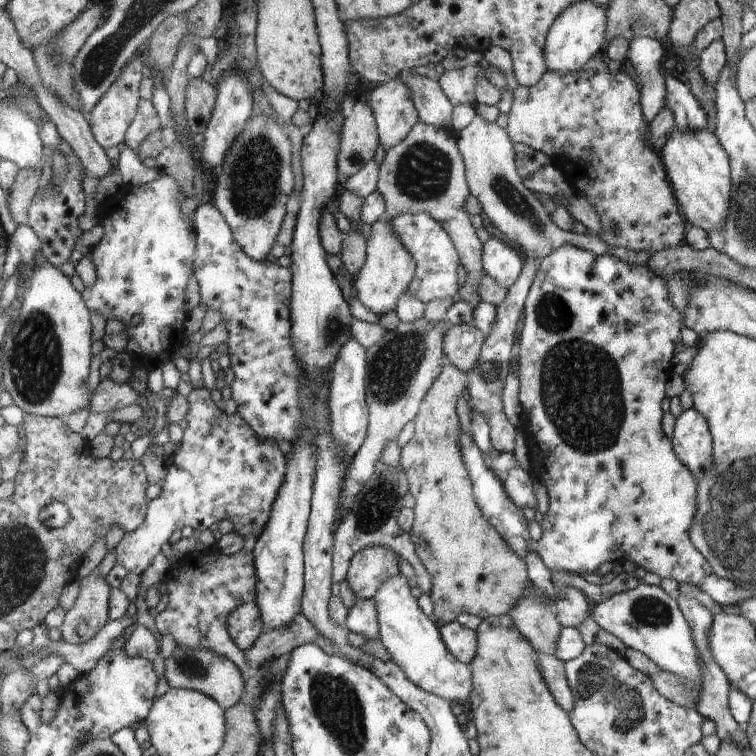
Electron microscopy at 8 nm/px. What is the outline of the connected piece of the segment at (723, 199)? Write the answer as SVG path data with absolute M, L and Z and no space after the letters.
M676 129L661 151L670 180L677 189L677 199L681 202L690 223L694 227L703 228L707 233L726 228L734 193L732 162L729 160L729 153L722 148L717 133L708 129L696 132L682 132Z

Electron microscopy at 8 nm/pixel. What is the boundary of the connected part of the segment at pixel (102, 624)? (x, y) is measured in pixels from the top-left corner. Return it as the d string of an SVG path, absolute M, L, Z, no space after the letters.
M98 568L83 578L78 602L67 612L60 627L63 639L74 644L86 644L94 640L96 634L104 630L112 620L112 591L108 576L102 576Z

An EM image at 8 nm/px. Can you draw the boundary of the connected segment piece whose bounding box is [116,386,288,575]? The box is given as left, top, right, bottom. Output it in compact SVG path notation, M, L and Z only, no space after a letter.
M206 386L188 388L186 391L191 404L190 414L187 416L188 426L185 428L181 448L174 455L174 464L170 464L168 468L162 494L149 504L146 522L136 532L125 533L116 547L119 564L124 564L129 572L144 574L160 552L167 552L172 536L186 526L204 532L214 524L220 524L222 520L231 520L242 538L259 537L265 530L265 524L269 522L273 504L288 474L288 457L282 454L275 440L262 440L238 412L228 414L220 410Z

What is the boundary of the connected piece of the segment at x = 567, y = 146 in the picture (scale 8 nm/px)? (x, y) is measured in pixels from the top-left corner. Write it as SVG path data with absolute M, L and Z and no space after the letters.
M601 51L581 71L556 72L547 70L544 78L534 86L516 86L513 104L508 112L506 134L513 144L525 144L547 156L561 173L571 181L574 192L594 206L602 224L597 234L608 246L630 250L656 251L665 248L682 248L684 244L684 220L678 212L670 184L666 180L664 166L656 152L648 146L648 124L642 116L641 91L636 79L623 70L612 76L606 51Z

